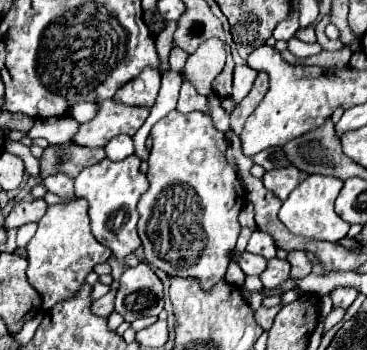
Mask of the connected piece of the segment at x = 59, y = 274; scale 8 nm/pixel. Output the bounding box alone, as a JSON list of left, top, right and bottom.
[26,198,112,310]

